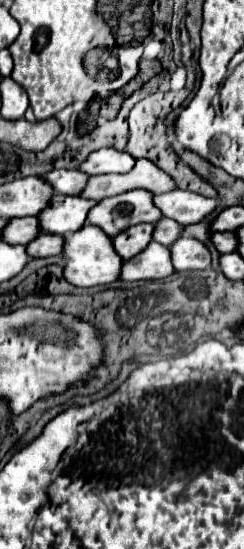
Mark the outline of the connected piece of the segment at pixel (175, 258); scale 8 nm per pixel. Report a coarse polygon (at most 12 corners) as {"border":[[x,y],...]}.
{"border":[[180,236],[170,250],[172,266],[204,270],[208,248],[192,236]]}

